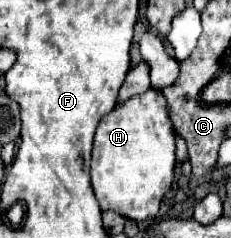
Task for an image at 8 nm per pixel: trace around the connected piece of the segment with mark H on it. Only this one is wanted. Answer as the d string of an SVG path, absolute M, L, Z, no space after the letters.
M149 88L105 114L91 150L91 184L101 210L113 210L131 220L155 218L161 198L173 186L175 140L177 132L161 90Z

